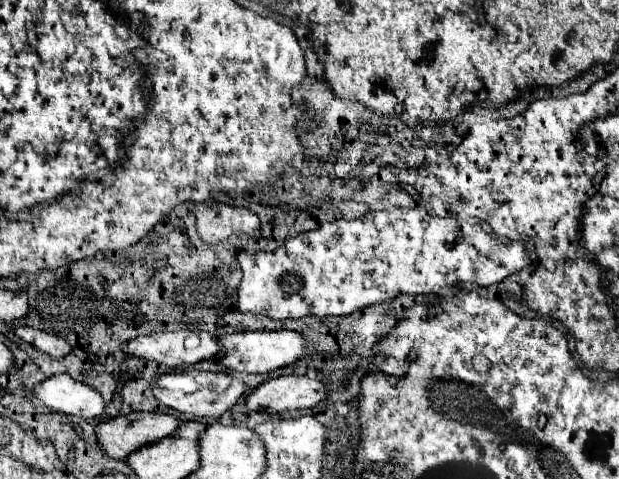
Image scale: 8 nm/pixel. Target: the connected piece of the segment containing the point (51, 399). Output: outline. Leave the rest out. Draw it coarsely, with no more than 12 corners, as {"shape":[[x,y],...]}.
{"shape":[[57,374],[35,386],[51,410],[101,418],[99,390]]}

